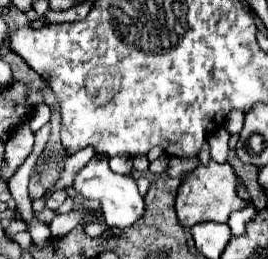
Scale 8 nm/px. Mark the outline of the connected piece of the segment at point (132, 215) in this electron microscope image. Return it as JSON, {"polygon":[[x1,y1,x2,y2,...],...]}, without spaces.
{"polygon":[[95,155,83,169,75,173,73,189,85,199,99,199,105,223,109,227,129,227,143,215,143,197,137,191,137,183,131,175,119,175,109,169,109,159]]}

